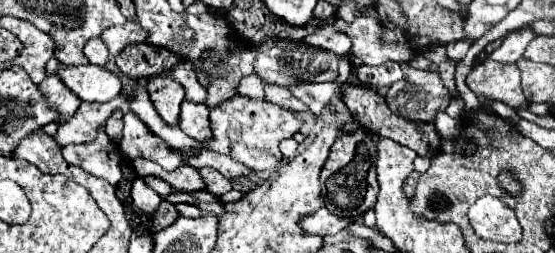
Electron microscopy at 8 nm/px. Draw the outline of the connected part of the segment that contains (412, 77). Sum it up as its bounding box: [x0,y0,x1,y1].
[386,63,450,121]

